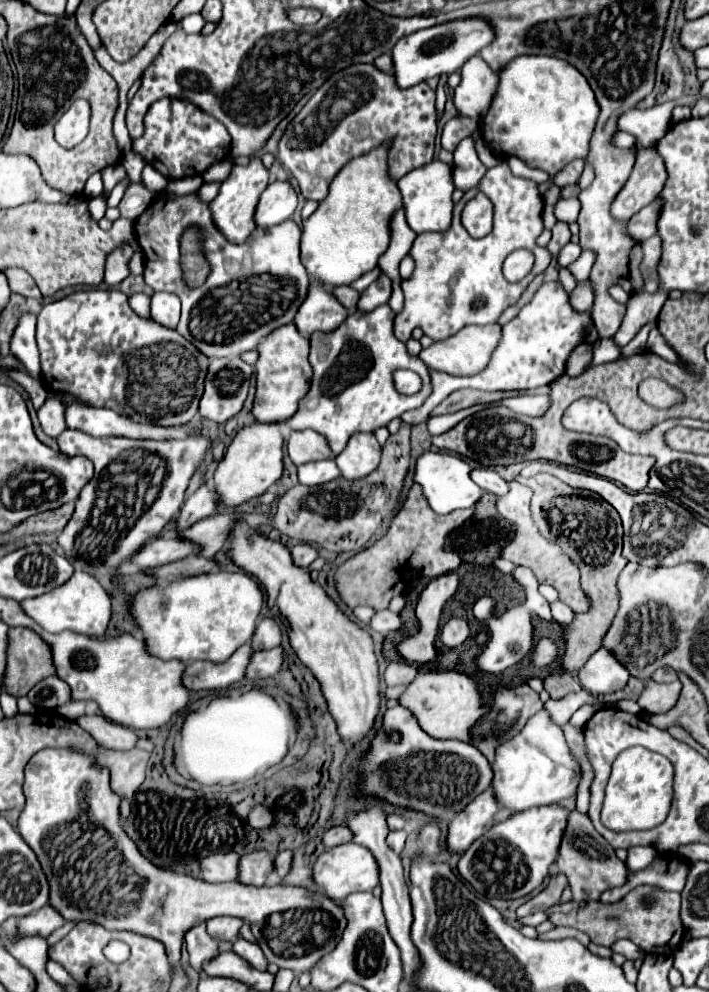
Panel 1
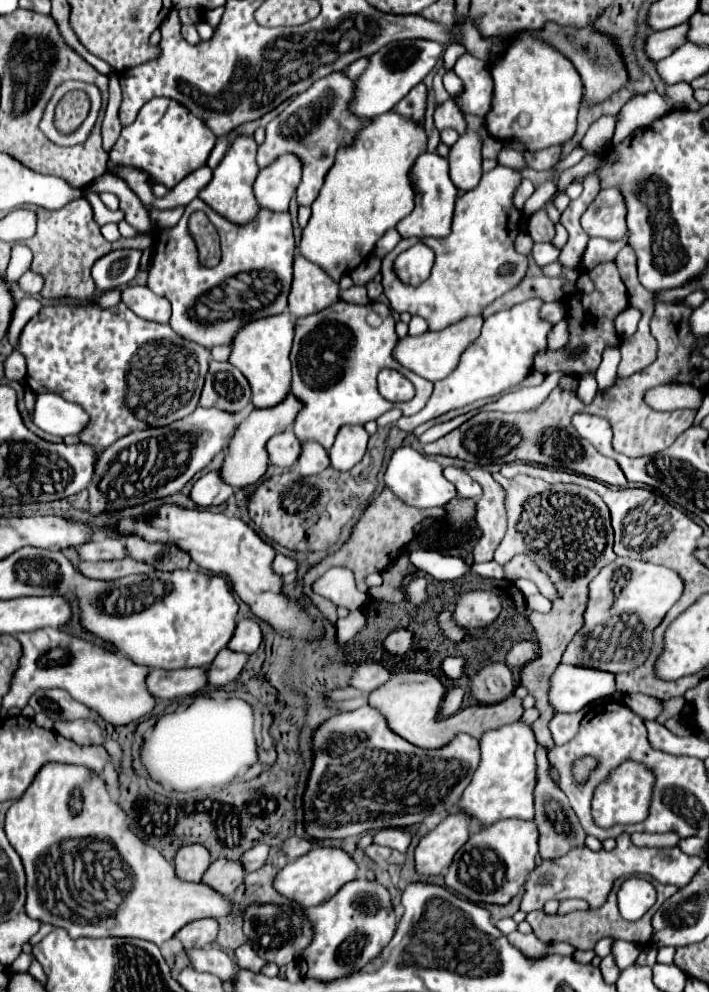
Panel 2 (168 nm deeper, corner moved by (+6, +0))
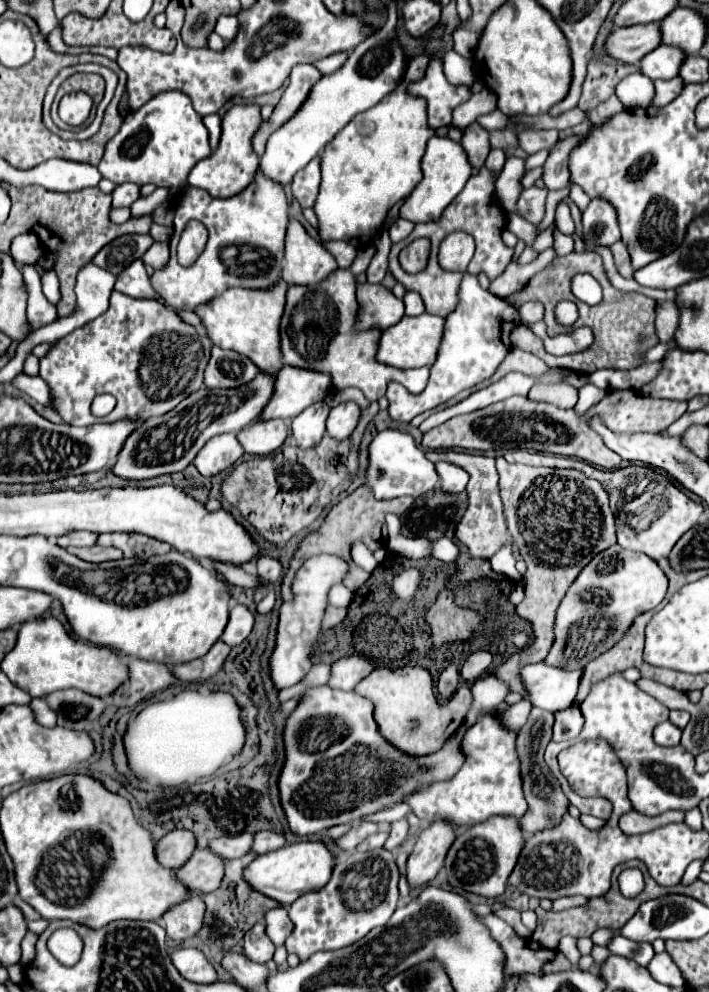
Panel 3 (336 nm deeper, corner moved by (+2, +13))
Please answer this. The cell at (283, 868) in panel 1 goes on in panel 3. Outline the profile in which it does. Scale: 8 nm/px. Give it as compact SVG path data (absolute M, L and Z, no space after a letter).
M242 833L236 837L218 837L208 841L208 849L224 859L236 859L242 857L246 853L250 853L250 845L252 845L252 835L250 833Z

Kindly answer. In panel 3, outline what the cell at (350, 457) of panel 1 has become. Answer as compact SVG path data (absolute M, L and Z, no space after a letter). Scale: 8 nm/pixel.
M354 401L340 403L338 407L330 409L330 415L326 419L326 431L330 437L336 437L338 441L348 437L352 429L356 427L360 417L360 407Z

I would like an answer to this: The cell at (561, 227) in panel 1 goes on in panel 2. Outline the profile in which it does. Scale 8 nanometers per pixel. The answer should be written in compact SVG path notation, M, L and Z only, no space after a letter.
M538 210L532 218L528 218L528 232L534 238L534 242L552 242L556 230L554 230L554 222L548 218L548 214L544 210Z

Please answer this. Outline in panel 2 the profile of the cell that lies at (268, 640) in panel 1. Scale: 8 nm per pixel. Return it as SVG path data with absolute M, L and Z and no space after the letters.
M246 618L246 620L238 622L236 632L234 632L228 648L234 650L234 652L254 654L260 644L262 644L262 632L260 632L258 622L252 620L252 618Z

